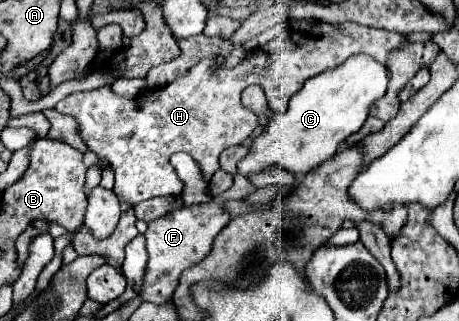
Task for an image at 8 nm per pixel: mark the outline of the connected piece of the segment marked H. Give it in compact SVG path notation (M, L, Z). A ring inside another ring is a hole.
M343 24L341 32L319 36L319 38L295 32L295 34L269 41L263 47L257 48L255 52L251 52L249 58L245 62L241 62L237 68L219 70L219 74L209 72L213 66L211 60L201 60L185 76L173 80L165 88L143 94L137 100L119 98L111 90L111 86L101 86L97 90L75 92L75 94L65 96L55 106L55 110L61 114L71 114L79 122L79 134L85 140L85 144L91 148L91 152L95 152L97 156L101 156L115 168L115 186L113 186L115 194L119 196L119 200L135 206L143 200L151 200L157 196L179 196L181 194L183 182L179 180L177 172L169 164L169 158L173 152L187 150L195 158L195 162L203 168L203 174L209 180L213 176L213 172L219 170L219 154L227 146L239 144L247 136L251 136L251 132L255 130L255 114L241 106L241 92L247 86L251 86L251 84L263 86L270 109L272 108L275 112L285 112L291 96L301 90L301 86L307 78L317 76L329 68L335 68L339 62L345 62L349 56L361 54L361 52L365 52L373 58L379 58L379 62L385 62L387 54L403 44L405 44L403 34L355 26L355 24Z

